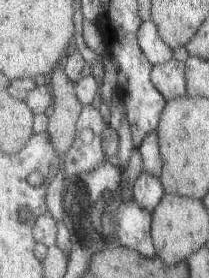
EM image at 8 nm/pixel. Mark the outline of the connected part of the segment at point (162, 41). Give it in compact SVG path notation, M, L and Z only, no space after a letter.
M145 21L140 29L140 44L155 66L174 60L174 47L162 36L156 21Z

